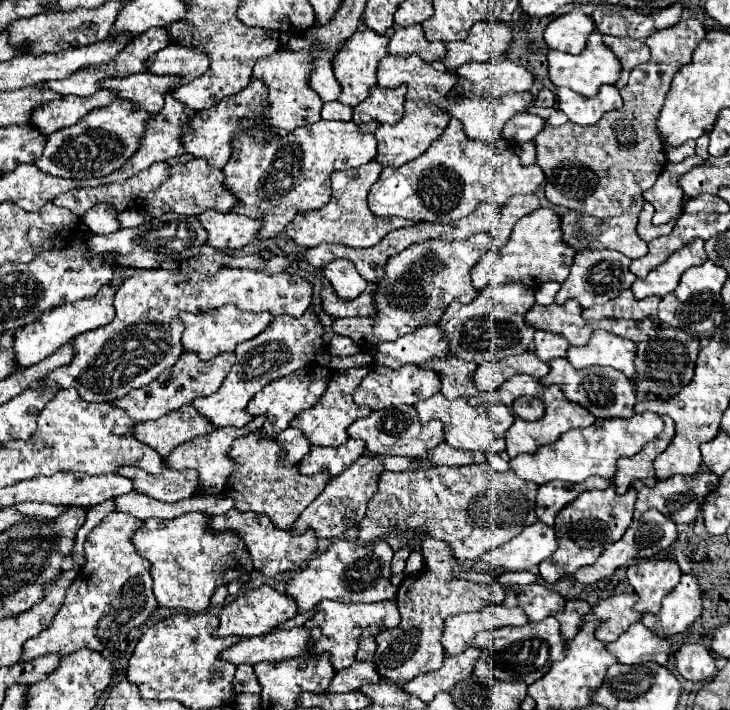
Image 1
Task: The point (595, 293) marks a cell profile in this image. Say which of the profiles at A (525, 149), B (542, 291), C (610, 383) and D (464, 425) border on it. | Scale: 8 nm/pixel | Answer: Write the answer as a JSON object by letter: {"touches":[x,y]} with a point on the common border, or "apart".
{"A":"apart","B":{"touches":[557,292]},"C":"apart","D":"apart"}

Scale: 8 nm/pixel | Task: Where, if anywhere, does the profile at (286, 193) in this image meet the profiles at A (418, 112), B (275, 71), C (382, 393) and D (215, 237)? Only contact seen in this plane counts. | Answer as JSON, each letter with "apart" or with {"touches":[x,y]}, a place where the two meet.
{"A":{"touches":[376,142]},"B":{"touches":[298,127]},"C":"apart","D":{"touches":[249,217]}}

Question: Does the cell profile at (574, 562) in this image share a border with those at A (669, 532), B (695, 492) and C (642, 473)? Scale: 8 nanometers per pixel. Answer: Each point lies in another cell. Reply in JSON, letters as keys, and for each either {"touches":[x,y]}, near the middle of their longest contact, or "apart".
{"A":{"touches":[603,549]},"B":{"touches":[634,501]},"C":{"touches":[619,493]}}

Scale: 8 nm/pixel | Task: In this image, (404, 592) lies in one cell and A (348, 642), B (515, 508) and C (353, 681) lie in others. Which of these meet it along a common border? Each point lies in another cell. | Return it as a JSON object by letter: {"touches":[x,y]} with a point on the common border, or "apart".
{"A":{"touches":[398,619]},"B":{"touches":[448,548]},"C":{"touches":[376,671]}}

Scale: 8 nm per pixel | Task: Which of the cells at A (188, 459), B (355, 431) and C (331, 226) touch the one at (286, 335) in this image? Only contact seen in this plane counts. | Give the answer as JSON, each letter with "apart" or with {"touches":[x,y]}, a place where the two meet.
{"A":{"touches":[235,426]},"B":"apart","C":"apart"}

